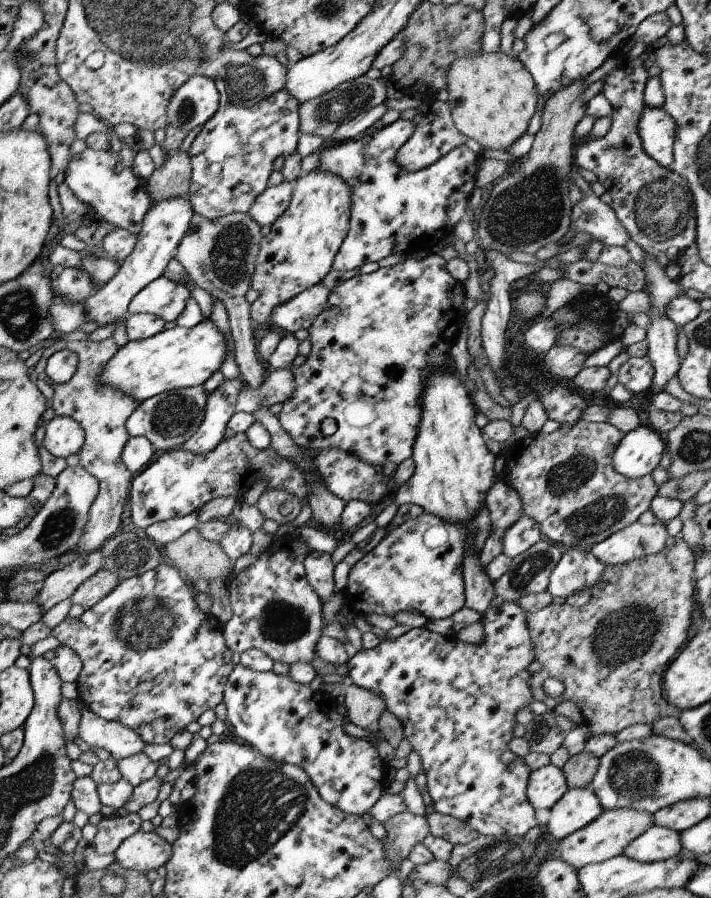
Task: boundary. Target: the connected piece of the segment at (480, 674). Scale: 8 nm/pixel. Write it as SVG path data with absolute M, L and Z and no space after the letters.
M501 602L493 608L488 610L480 618L479 622L483 628L483 642L477 644L477 646L471 646L471 644L463 644L456 638L440 636L439 634L430 632L425 628L411 628L409 632L395 638L393 640L380 641L373 649L362 649L347 660L347 670L349 678L351 678L352 684L371 690L375 692L377 696L383 698L387 711L393 714L403 728L403 739L409 742L411 751L417 752L419 758L421 758L421 767L425 772L425 778L427 780L427 792L431 797L432 806L437 813L457 818L465 824L469 824L469 828L475 830L478 835L483 836L505 836L505 838L511 838L513 836L523 837L531 828L534 828L537 823L534 818L534 809L531 804L527 802L525 796L525 786L527 785L527 778L529 778L530 770L525 766L523 759L519 756L515 756L513 752L509 751L507 744L511 740L513 734L513 726L516 721L514 720L515 712L523 706L527 706L532 700L531 692L529 692L529 672L527 672L527 666L533 662L533 644L531 644L531 638L527 632L527 626L525 626L526 612L523 612L517 604L514 602Z

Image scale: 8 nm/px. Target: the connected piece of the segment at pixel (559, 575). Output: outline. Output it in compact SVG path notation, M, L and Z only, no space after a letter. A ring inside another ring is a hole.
M572 548L567 550L563 549L561 557L557 560L557 564L555 564L553 570L551 570L546 592L551 597L564 599L574 594L579 595L582 590L589 592L595 586L595 582L599 580L599 576L603 574L603 570L605 570L605 564L599 562L593 554Z

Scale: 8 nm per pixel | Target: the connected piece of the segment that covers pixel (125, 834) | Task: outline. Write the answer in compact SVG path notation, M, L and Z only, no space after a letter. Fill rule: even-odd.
M136 813L117 818L102 817L96 825L96 834L91 846L97 855L113 853L115 848L135 832L140 831L140 819Z

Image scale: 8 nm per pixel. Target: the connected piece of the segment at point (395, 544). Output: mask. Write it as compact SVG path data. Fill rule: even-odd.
M423 511L416 518L409 518L391 529L349 570L343 595L350 612L365 619L372 614L392 617L398 612L416 612L429 621L451 617L454 612L463 608L461 564L467 540L473 539L476 534L475 526L469 522L467 524L443 522L439 516Z

